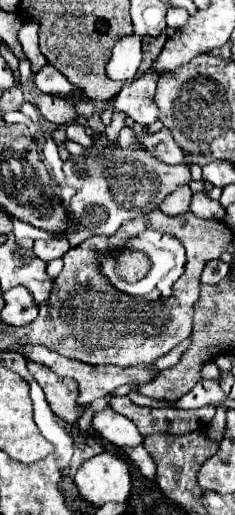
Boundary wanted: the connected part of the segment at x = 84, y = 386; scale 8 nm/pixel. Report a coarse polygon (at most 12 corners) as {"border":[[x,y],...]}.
{"border":[[20,346],[28,360],[78,384],[90,406],[116,388],[156,378],[154,364],[92,366],[44,346]]}

